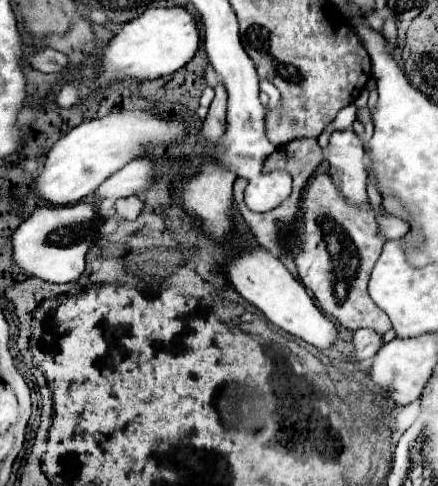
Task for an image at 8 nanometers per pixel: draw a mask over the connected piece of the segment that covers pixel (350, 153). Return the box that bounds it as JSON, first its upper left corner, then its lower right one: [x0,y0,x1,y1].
[327,130,367,204]

